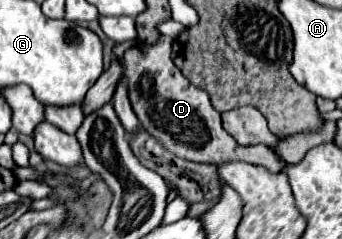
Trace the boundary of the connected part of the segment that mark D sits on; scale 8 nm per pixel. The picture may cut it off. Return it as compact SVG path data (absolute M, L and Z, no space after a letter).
M162 37L154 45L132 45L124 53L124 77L128 79L128 97L140 125L176 157L210 165L246 161L262 165L272 173L282 171L282 163L272 149L266 145L242 147L224 129L220 113L212 107L208 93L194 87L174 65L172 39Z

